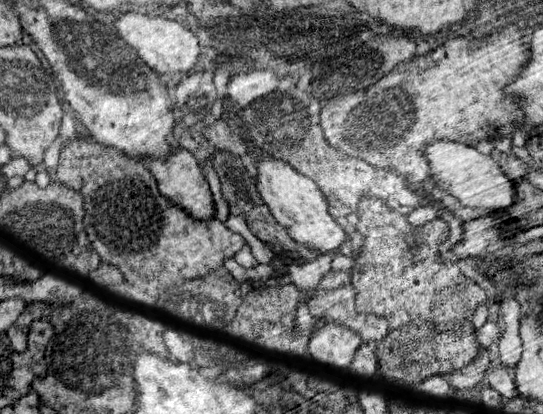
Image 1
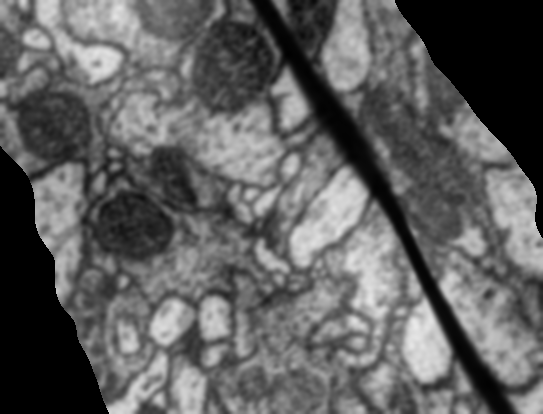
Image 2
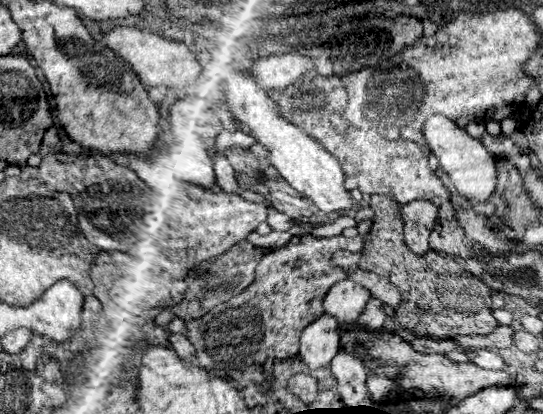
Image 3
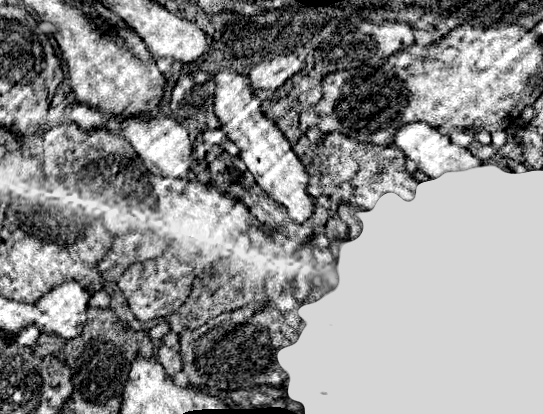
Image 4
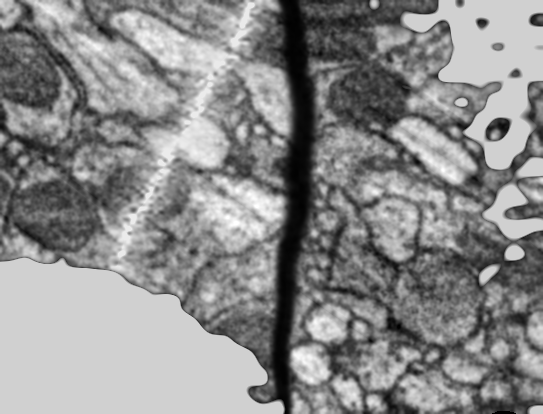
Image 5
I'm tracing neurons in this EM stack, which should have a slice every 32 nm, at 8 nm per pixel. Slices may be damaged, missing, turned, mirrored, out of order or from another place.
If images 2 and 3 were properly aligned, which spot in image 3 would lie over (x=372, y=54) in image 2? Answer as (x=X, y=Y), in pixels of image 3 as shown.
(x=177, y=39)

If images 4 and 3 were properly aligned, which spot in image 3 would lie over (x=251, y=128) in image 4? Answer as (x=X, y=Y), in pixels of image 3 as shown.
(x=274, y=131)

